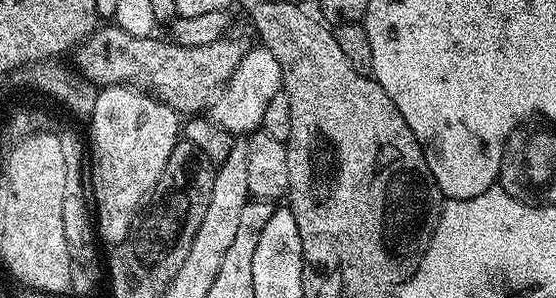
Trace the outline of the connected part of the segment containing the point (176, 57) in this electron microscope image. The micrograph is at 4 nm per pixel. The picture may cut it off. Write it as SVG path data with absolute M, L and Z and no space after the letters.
M117 26L109 27L99 27L78 45L76 69L80 75L102 88L111 88L113 84L137 86L149 95L158 97L172 111L179 114L201 113L211 103L215 93L230 79L230 75L236 70L236 66L240 66L244 54L248 51L247 45L242 45L238 40L230 40L231 38L208 42L208 46L180 46L170 38L157 40L157 35L154 34L137 36L136 34L128 34L128 30L120 30Z

